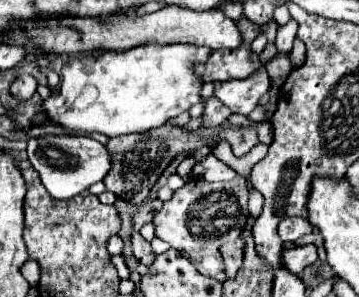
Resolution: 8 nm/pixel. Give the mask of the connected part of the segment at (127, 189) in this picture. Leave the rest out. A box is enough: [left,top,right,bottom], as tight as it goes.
[105,124,215,204]

